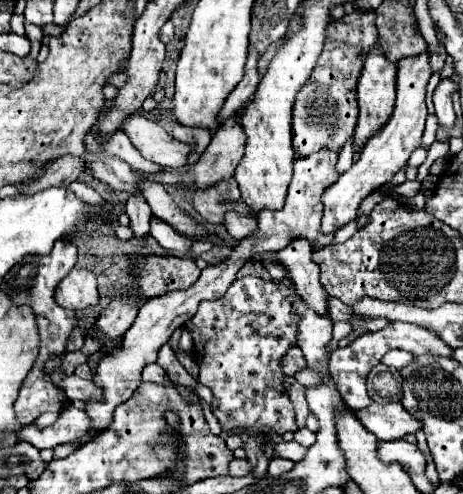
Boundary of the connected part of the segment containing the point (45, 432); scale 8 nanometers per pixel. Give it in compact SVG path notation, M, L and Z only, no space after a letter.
M66 404L58 414L58 420L48 428L36 424L28 424L28 426L16 424L16 438L36 446L38 450L44 450L44 448L54 448L58 444L80 440L88 434L88 428L90 428L90 420L86 412L74 408L72 404Z

